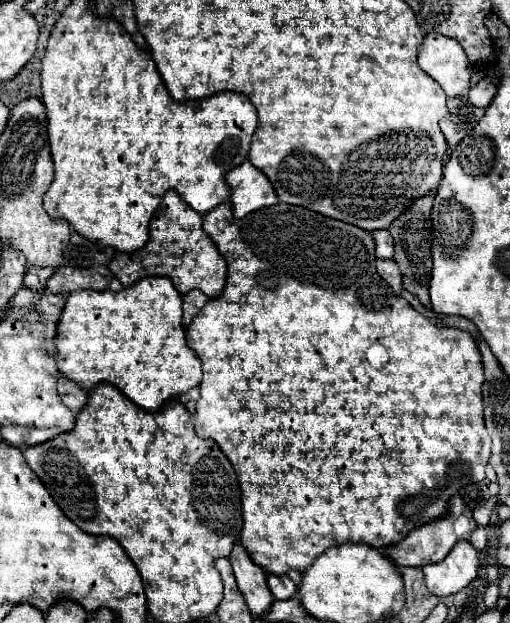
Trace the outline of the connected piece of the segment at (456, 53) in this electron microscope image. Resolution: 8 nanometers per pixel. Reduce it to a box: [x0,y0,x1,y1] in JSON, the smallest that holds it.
[419,33,471,97]

